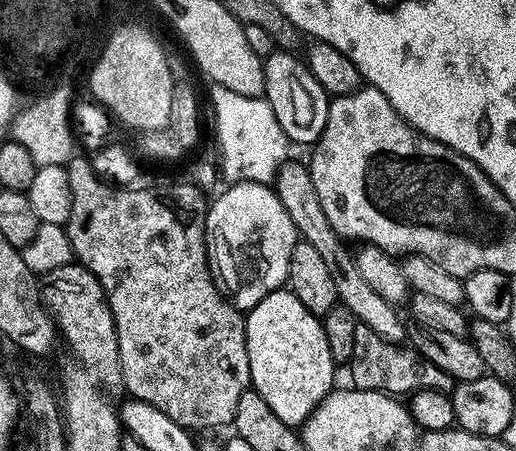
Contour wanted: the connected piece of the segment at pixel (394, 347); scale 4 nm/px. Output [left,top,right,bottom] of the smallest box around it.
[350,323,454,394]

